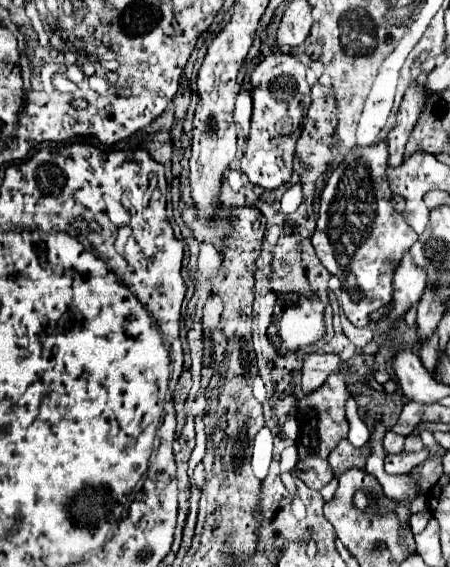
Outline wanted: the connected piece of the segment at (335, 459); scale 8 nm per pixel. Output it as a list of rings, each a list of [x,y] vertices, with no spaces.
[[[341,438],[341,442],[335,446],[335,450],[329,454],[329,464],[333,474],[339,478],[343,472],[351,470],[351,468],[359,468],[365,470],[367,458],[371,454],[371,446],[369,442],[361,448],[355,448],[349,438]]]

